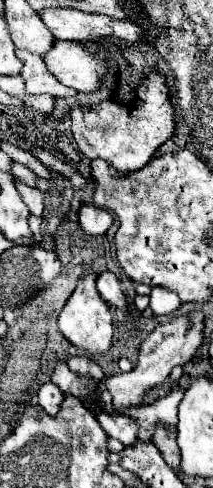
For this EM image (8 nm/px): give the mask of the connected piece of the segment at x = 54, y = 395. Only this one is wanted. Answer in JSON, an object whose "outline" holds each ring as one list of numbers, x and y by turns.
{"outline":[[52,381,44,383,44,385,38,389,38,403,42,405,42,409,44,409,50,417,54,417,54,415,58,413,62,399,64,399,62,391,60,391]]}

